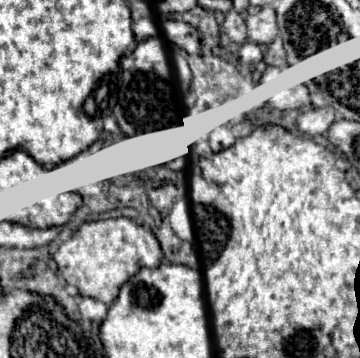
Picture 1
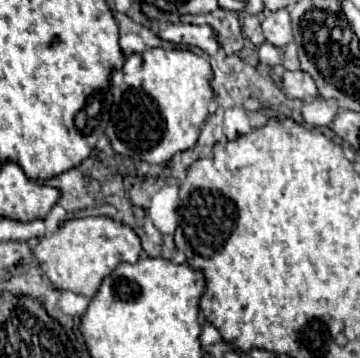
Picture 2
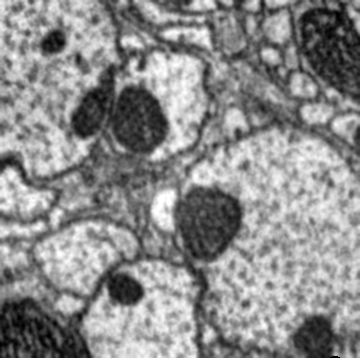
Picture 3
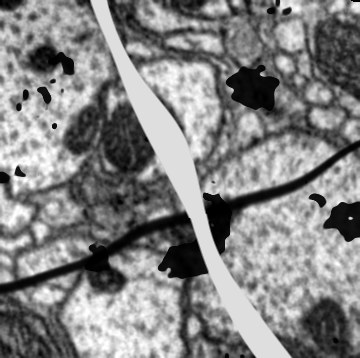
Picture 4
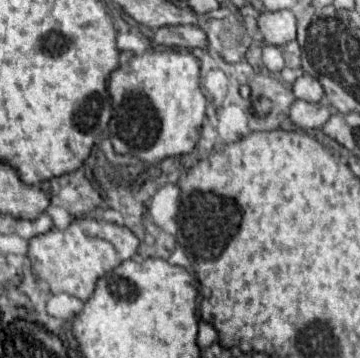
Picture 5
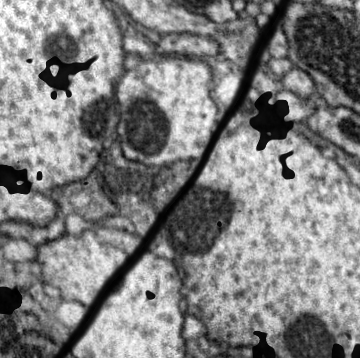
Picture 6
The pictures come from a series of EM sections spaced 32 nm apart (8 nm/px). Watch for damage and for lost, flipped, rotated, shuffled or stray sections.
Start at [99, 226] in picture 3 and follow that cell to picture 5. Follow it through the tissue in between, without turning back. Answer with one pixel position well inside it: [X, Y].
[71, 260]

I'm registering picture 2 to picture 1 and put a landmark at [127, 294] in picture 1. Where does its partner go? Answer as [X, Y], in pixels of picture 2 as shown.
[109, 287]

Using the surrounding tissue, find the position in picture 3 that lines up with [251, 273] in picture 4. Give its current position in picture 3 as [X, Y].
[248, 290]

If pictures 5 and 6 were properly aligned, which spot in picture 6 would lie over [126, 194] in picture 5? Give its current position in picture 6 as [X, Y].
[136, 200]

